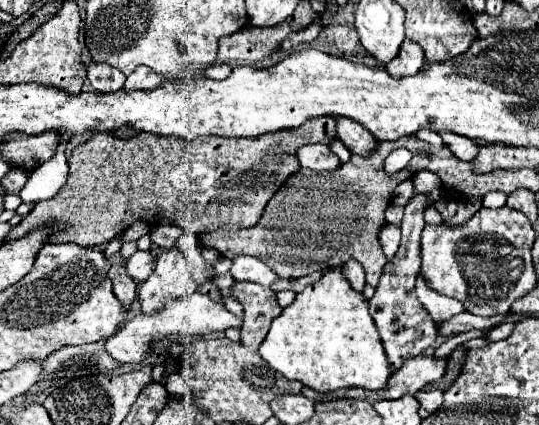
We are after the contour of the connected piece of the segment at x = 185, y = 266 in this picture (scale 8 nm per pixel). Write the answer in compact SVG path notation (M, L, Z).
M177 247L161 249L161 253L155 255L155 263L157 263L155 271L151 273L151 277L139 289L139 303L141 303L141 309L145 313L151 313L151 311L159 309L167 299L185 297L185 295L191 295L195 291L195 281L193 281L193 275L191 275L193 265Z

